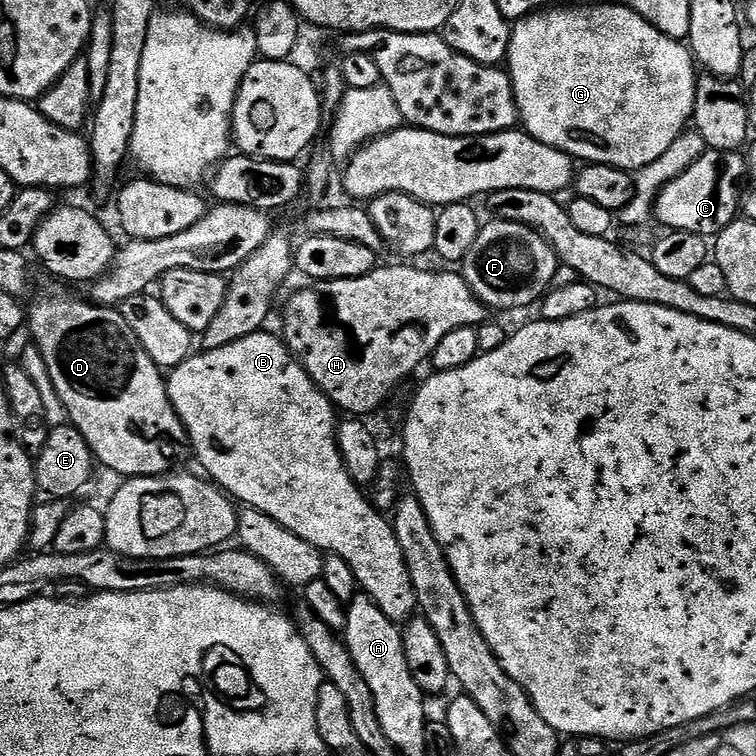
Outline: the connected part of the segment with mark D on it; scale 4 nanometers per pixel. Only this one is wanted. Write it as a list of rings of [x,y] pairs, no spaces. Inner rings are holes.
[[[48,282],[52,284],[44,284],[40,288],[40,293],[36,297],[33,295],[32,308],[26,312],[26,328],[34,339],[35,347],[40,349],[40,353],[46,358],[46,366],[50,369],[50,378],[54,382],[54,390],[58,398],[62,398],[62,406],[66,406],[68,418],[75,428],[82,434],[82,438],[86,438],[86,442],[90,446],[93,457],[97,461],[100,460],[112,472],[117,472],[120,478],[135,478],[137,476],[163,476],[175,469],[184,459],[189,459],[190,445],[188,442],[188,432],[184,428],[184,423],[180,420],[180,416],[174,410],[174,406],[168,397],[168,386],[166,383],[165,373],[150,358],[150,354],[146,354],[146,350],[142,350],[142,342],[138,342],[138,334],[134,334],[134,330],[130,330],[130,322],[126,322],[126,318],[122,318],[122,314],[115,307],[105,306],[102,304],[94,304],[91,299],[75,296],[71,292],[69,285],[64,282]]]

